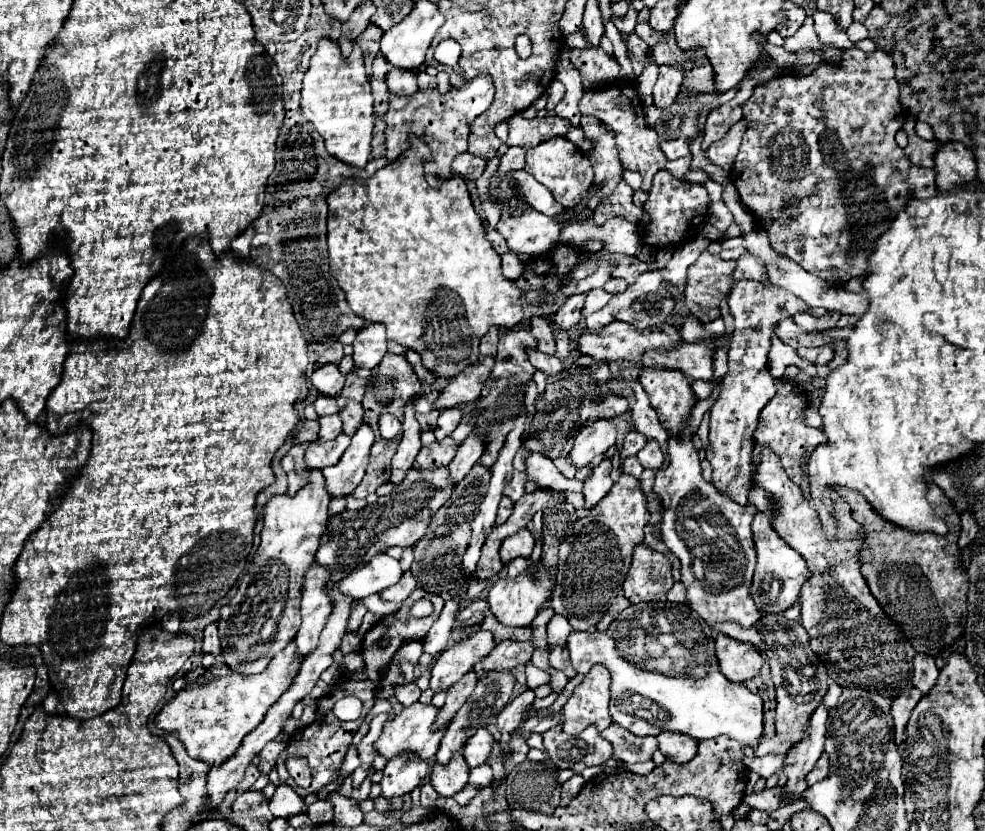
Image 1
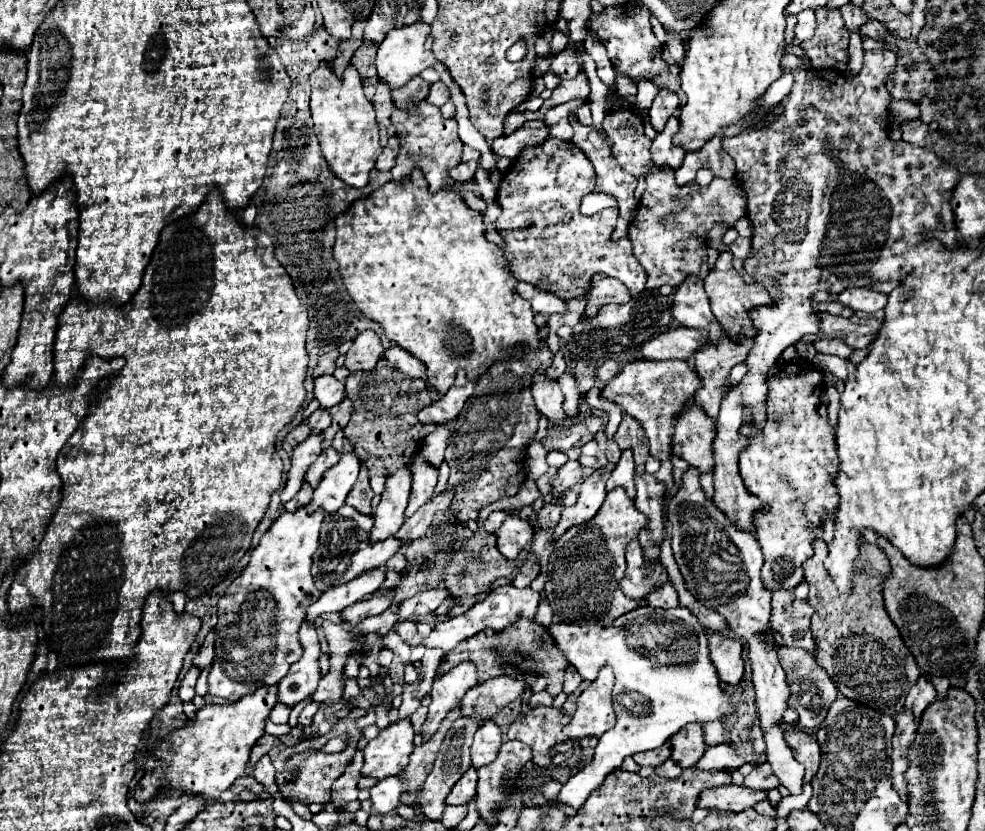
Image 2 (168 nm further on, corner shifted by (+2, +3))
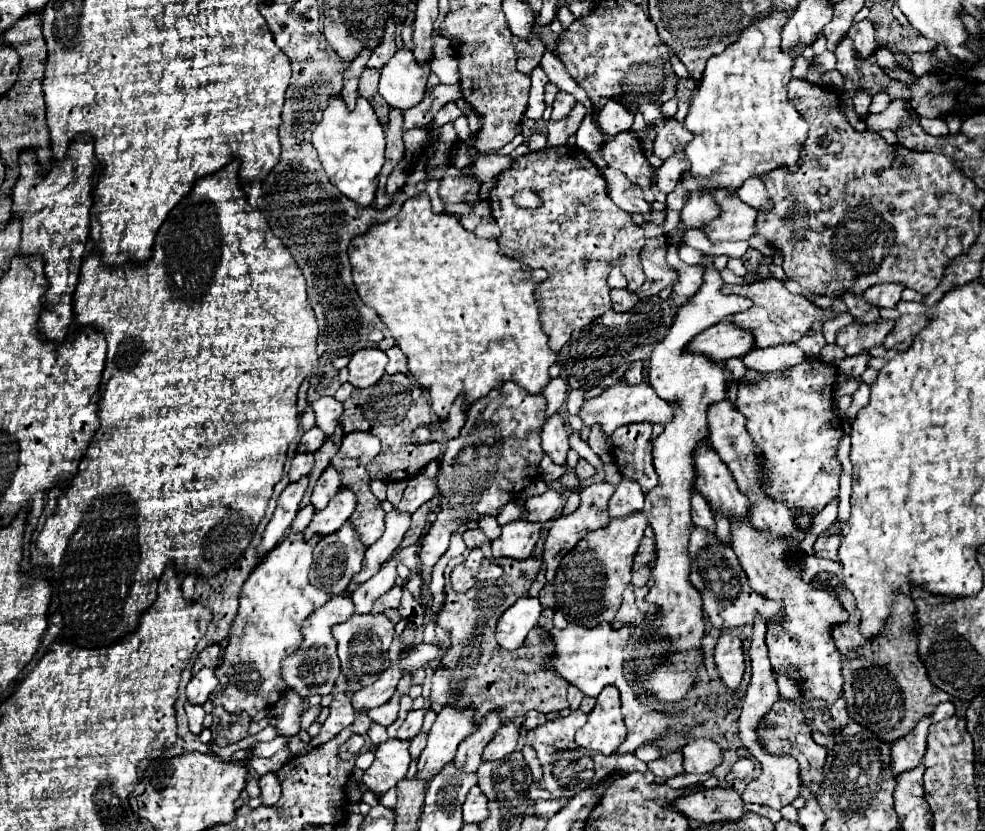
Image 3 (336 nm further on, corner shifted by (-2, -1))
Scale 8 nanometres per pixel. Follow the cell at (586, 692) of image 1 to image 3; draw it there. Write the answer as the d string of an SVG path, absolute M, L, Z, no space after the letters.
M614 686L604 688L596 698L594 710L588 714L588 722L576 732L576 744L610 756L626 740L626 724L620 714L620 694Z

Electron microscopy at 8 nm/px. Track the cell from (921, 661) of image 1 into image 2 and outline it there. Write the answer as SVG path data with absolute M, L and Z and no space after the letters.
M922 674L918 678L918 684L910 688L908 698L906 698L906 708L910 708L914 712L916 718L920 718L920 712L926 708L926 704L930 704L932 700L936 700L936 688L930 682L930 678L926 674Z

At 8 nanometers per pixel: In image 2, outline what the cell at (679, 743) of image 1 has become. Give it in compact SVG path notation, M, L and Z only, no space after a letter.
M686 724L670 738L670 744L672 744L670 758L682 768L694 766L706 752L706 742L700 724Z

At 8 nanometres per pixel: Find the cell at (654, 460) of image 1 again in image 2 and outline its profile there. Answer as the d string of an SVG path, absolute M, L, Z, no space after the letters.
M624 414L616 434L614 434L614 442L620 446L620 450L632 448L634 452L634 460L636 460L636 472L644 472L644 462L648 460L648 440L644 436L644 430L640 428L640 424Z

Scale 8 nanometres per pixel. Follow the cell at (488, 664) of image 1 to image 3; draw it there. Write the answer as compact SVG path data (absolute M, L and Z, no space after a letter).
M496 712L488 714L488 718L484 720L484 724L480 728L476 728L472 732L472 736L468 740L464 740L458 748L458 754L454 758L456 768L466 768L466 772L476 772L478 766L482 764L482 748L490 742L490 738L496 734L496 730L500 728L500 718Z

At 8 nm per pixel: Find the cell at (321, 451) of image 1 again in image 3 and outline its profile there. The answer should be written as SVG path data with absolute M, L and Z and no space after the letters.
M328 466L320 476L320 480L316 482L310 498L314 510L324 510L338 490L340 490L340 474L332 466Z

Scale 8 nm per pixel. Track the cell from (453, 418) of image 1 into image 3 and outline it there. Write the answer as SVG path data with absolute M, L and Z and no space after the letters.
M432 462L416 478L410 478L408 488L404 492L404 498L396 506L396 510L414 514L424 502L428 502L436 494L436 472L438 470L440 470L438 464Z

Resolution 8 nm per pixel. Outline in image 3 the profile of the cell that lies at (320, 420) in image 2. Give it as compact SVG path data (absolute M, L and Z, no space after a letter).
M312 428L308 432L304 432L304 436L300 438L298 446L296 446L296 452L316 452L322 444L324 444L324 434L318 430L318 428Z

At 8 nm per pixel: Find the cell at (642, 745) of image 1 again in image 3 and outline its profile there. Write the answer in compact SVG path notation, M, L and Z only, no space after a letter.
M674 752L674 754L668 754L664 758L658 758L654 762L648 762L648 768L660 776L660 778L672 778L672 776L678 776L678 774L684 774L684 768L682 768L682 754L680 752Z

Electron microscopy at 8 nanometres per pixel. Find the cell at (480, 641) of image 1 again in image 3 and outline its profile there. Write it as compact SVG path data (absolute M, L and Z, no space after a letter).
M442 708L428 732L428 744L418 758L416 778L430 782L448 762L454 760L458 744L474 732L470 714L472 708Z

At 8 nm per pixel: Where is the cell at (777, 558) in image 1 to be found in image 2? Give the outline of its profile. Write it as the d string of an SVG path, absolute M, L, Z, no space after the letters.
M788 362L768 382L768 420L764 430L758 434L744 430L752 436L740 454L744 486L754 496L766 496L764 508L754 514L754 524L764 554L762 582L768 592L794 590L804 580L802 560L814 554L812 542L820 532L824 514L836 508L838 496L832 474L836 472L838 454L834 428L818 414L822 382L822 372L818 372L812 362Z

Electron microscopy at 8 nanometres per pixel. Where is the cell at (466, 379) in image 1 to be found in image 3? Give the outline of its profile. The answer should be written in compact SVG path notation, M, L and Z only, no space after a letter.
M458 398L452 406L450 418L446 422L430 424L428 428L418 428L414 432L414 442L416 444L428 444L428 442L444 444L448 440L454 440L454 438L458 438L460 428L464 426L464 420L466 420L466 414L462 410L462 398Z

